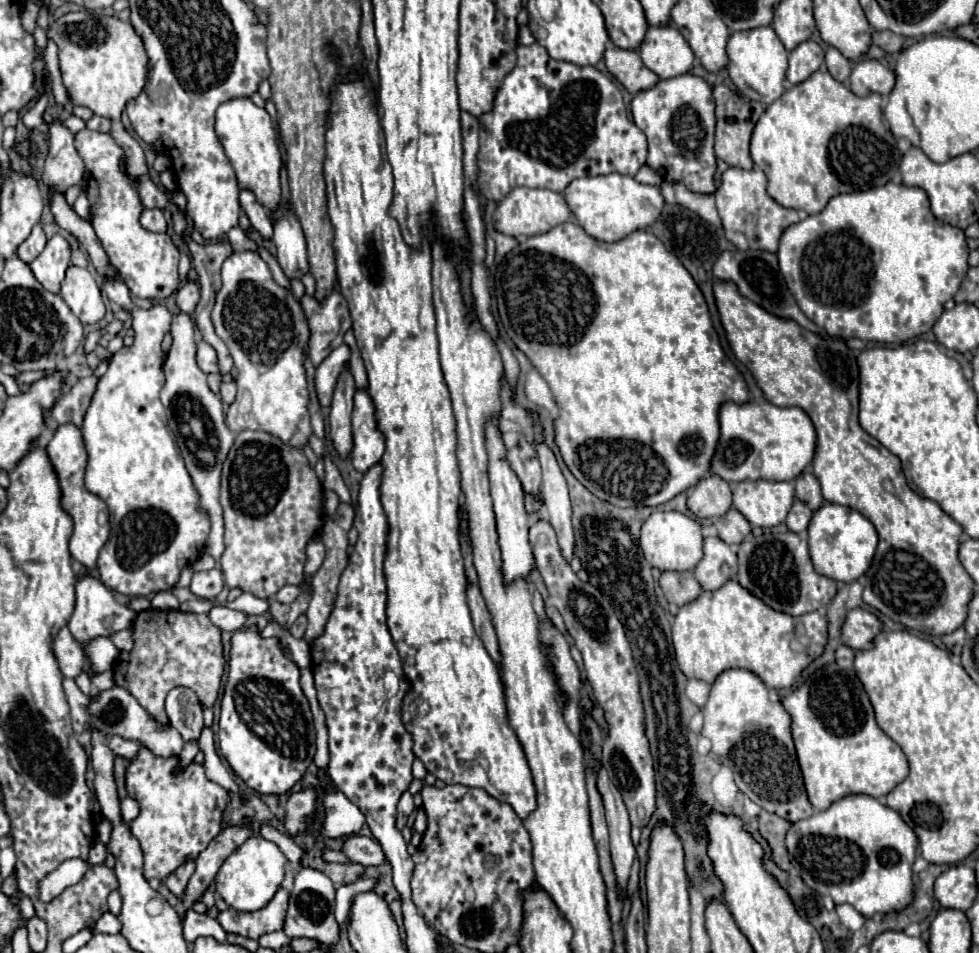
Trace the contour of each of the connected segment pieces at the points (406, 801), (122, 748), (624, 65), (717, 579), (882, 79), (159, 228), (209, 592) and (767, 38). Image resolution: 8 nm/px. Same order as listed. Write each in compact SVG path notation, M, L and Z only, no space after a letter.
M406 792L406 794L400 798L400 802L398 802L398 818L396 818L396 828L398 828L398 830L402 830L402 828L406 826L406 820L408 820L408 816L412 814L412 810L414 810L414 802L412 802L410 792Z
M112 736L108 746L112 748L114 760L124 760L124 762L136 760L136 752L140 752L140 748L144 748L144 744L136 744L136 742L124 740L120 736Z
M608 44L606 52L604 52L604 62L606 62L608 72L630 94L652 88L658 82L658 76L642 64L642 58L636 50L622 50L618 46Z
M716 536L704 538L704 558L694 568L694 576L702 590L718 590L726 580L736 574L736 554Z
M864 58L854 64L850 74L850 90L856 96L868 96L870 92L878 92L882 96L890 94L894 88L894 72L878 60Z
M158 208L144 210L140 216L140 224L150 232L166 232L166 218Z
M212 568L208 572L194 572L190 582L190 592L198 598L216 598L224 586L220 568Z
M766 26L766 28L754 28L748 32L734 32L726 44L726 54L728 54L728 74L740 94L744 94L748 100L756 100L762 104L772 104L776 98L782 96L784 88L784 76L788 68L788 50L784 44L778 40L776 32Z

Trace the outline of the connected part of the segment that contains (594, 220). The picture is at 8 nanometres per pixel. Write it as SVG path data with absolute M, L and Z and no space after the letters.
M608 174L608 176L590 176L572 180L564 190L564 200L578 220L578 224L596 240L616 242L622 240L626 234L650 226L662 212L664 198L660 190L650 184L640 184L632 176L624 174Z

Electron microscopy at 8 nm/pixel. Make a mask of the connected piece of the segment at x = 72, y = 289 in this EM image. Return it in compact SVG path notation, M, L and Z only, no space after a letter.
M68 266L60 296L82 324L96 324L106 314L100 288L86 268Z

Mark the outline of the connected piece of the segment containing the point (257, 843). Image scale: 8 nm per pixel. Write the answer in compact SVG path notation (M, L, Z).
M248 838L240 848L236 848L222 868L216 874L216 892L226 900L226 904L240 912L254 912L264 908L276 890L282 884L284 878L284 864L286 856L278 850L274 842L268 842L264 838Z

